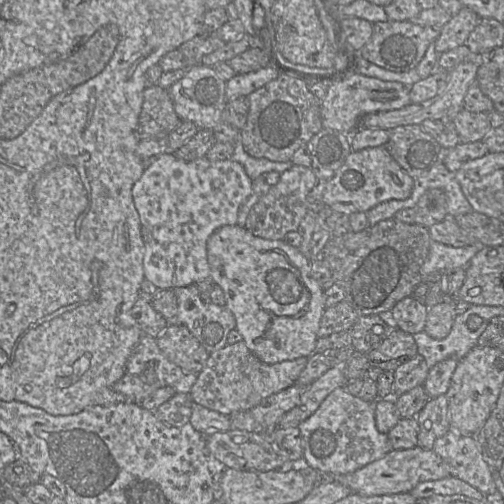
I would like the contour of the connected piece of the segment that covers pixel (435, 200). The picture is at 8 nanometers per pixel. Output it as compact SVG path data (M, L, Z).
M438 188L429 189L414 207L398 211L394 217L401 222L428 229L448 217L446 194Z

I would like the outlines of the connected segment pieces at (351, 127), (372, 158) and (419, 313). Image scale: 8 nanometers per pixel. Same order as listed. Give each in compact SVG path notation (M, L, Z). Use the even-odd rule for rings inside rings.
M350 74L328 84L324 100L320 104L322 127L350 136L361 128L361 118L367 114L401 109L411 103L409 88L399 82L383 81L361 74Z
M385 146L352 151L338 172L326 182L323 201L326 208L351 215L367 212L389 200L405 200L411 196L414 179L392 158Z
M409 296L400 300L391 312L398 328L414 335L425 330L428 309L423 301Z

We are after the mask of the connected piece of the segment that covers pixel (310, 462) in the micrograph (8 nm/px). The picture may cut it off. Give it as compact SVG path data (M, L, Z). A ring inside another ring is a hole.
M344 387L331 392L298 429L303 438L302 464L322 475L351 473L392 450L387 434L376 427L374 403L354 397Z

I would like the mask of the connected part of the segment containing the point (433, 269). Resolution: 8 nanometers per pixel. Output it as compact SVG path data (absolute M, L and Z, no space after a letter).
M431 240L429 255L422 266L422 280L432 273L444 273L457 268L467 268L474 256L483 249L482 244L452 247Z

